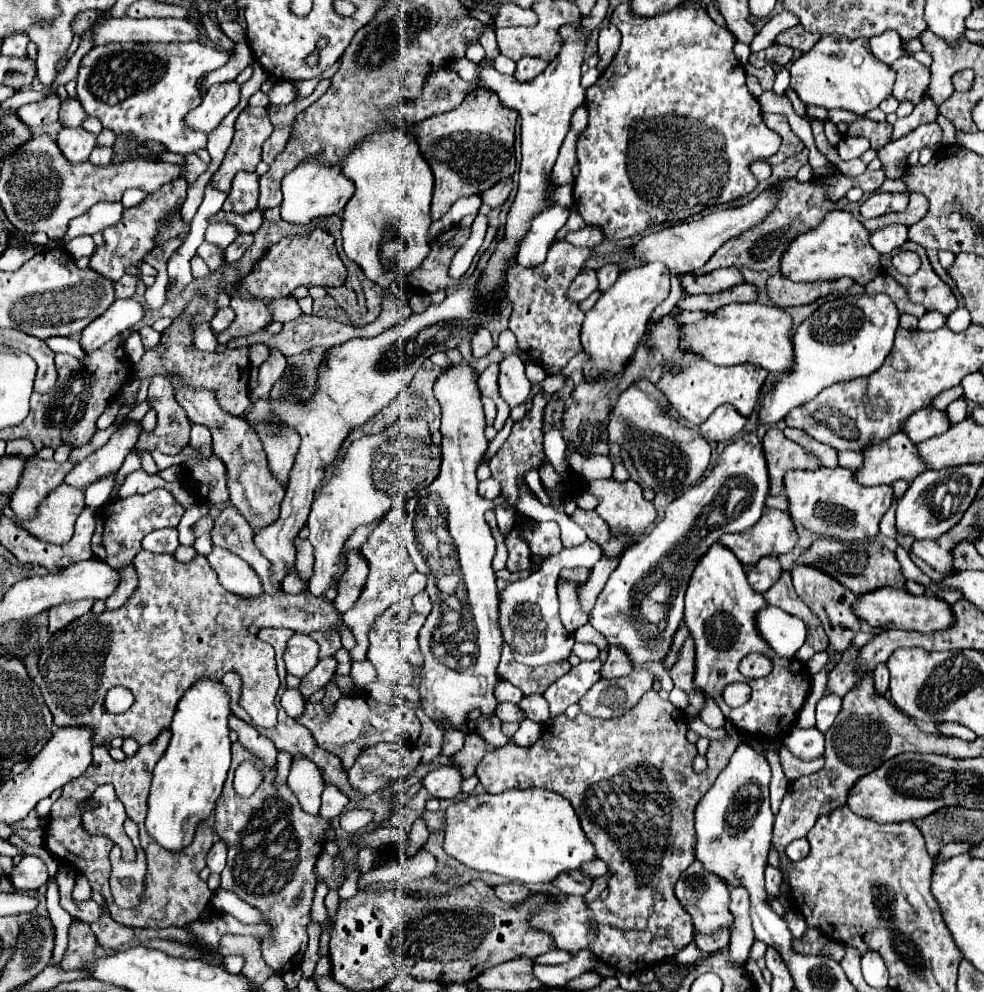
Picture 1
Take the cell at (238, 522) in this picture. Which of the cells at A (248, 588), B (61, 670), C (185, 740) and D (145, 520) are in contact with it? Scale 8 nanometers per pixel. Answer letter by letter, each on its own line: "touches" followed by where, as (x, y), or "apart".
A: touches (244, 561)
B: touches (271, 593)
C: apart
D: apart

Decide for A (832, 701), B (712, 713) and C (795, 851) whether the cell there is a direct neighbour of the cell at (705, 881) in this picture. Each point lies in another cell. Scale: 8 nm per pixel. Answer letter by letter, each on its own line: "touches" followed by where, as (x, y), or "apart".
A: apart
B: apart
C: apart

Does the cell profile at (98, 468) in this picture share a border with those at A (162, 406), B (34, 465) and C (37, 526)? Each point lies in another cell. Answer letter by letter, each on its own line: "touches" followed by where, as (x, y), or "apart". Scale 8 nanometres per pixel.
A: touches (136, 440)
B: touches (67, 473)
C: touches (73, 486)

